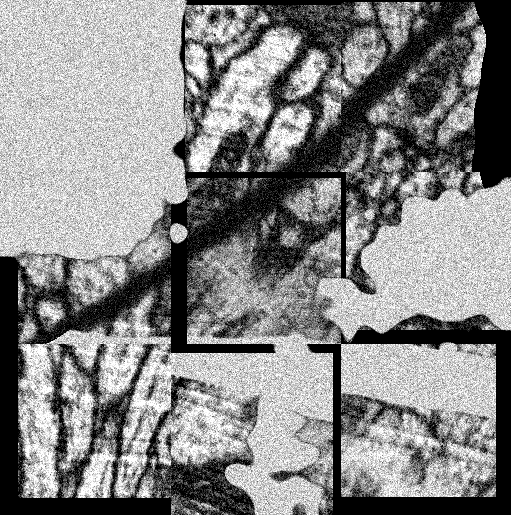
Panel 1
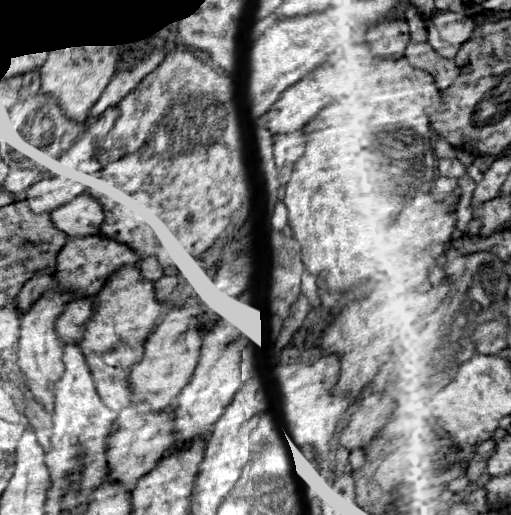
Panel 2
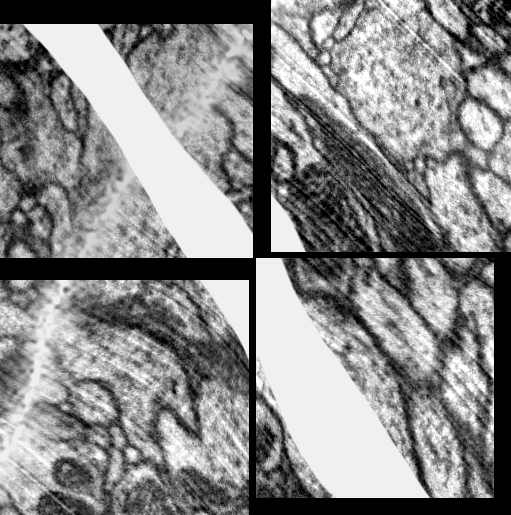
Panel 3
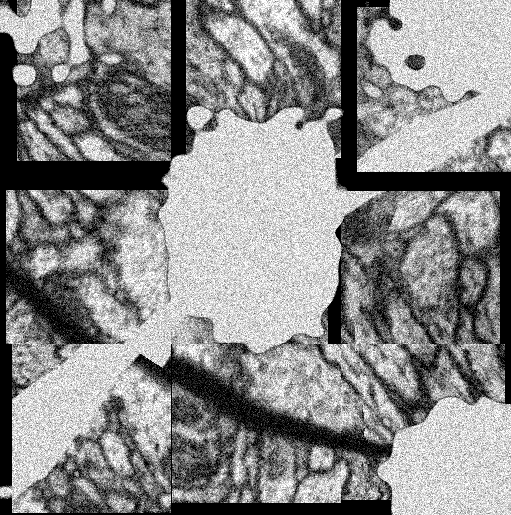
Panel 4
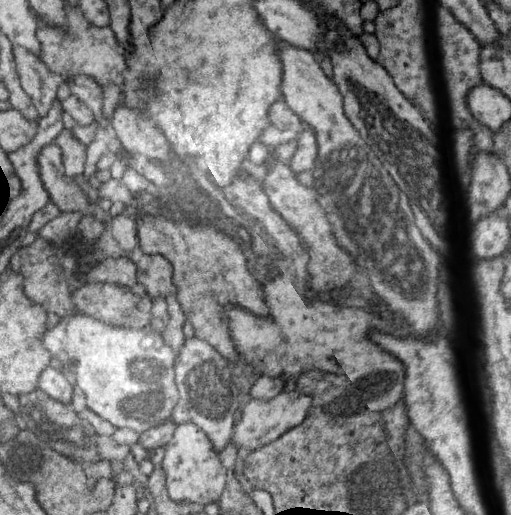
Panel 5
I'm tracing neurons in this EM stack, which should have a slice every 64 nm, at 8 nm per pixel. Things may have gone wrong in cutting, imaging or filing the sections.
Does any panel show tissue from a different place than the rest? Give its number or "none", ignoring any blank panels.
none

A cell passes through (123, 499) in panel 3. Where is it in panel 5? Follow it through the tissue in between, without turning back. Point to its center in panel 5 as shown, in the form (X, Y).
(206, 397)

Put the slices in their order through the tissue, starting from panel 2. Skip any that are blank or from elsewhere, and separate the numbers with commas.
2, 4, 1, 3, 5

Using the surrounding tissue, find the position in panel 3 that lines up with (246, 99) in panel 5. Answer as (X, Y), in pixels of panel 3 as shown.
(202, 153)

